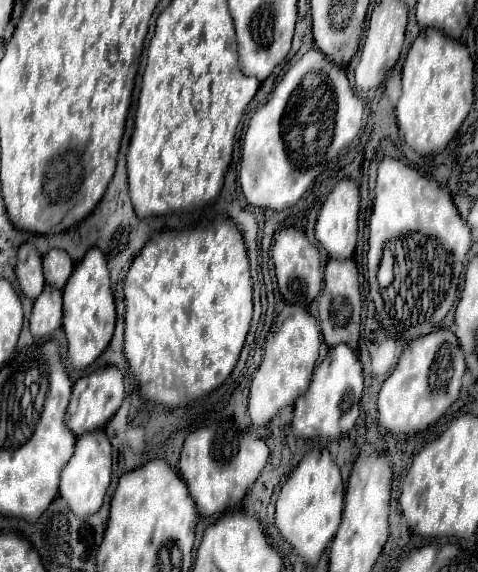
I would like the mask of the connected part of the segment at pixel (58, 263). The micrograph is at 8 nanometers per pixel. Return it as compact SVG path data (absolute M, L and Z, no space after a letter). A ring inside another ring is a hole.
M50 249L44 255L44 277L46 283L62 289L74 269L74 261L68 257L66 251L62 249Z

